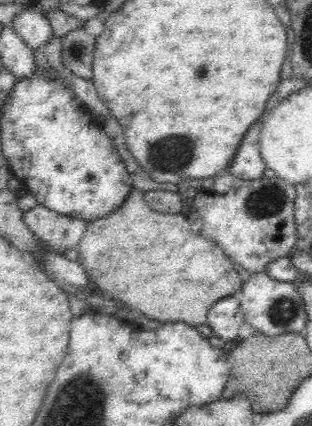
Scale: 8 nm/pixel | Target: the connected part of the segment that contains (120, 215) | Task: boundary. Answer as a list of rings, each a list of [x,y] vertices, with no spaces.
[[[130,188],[127,199],[112,213],[91,221],[77,249],[79,263],[93,283],[102,291],[122,301],[123,307],[140,311],[149,319],[161,322],[183,322],[188,326],[207,324],[209,309],[223,297],[237,295],[243,279],[235,271],[232,261],[214,240],[194,234],[190,223],[178,214],[162,214],[151,209],[145,201],[145,191]]]

